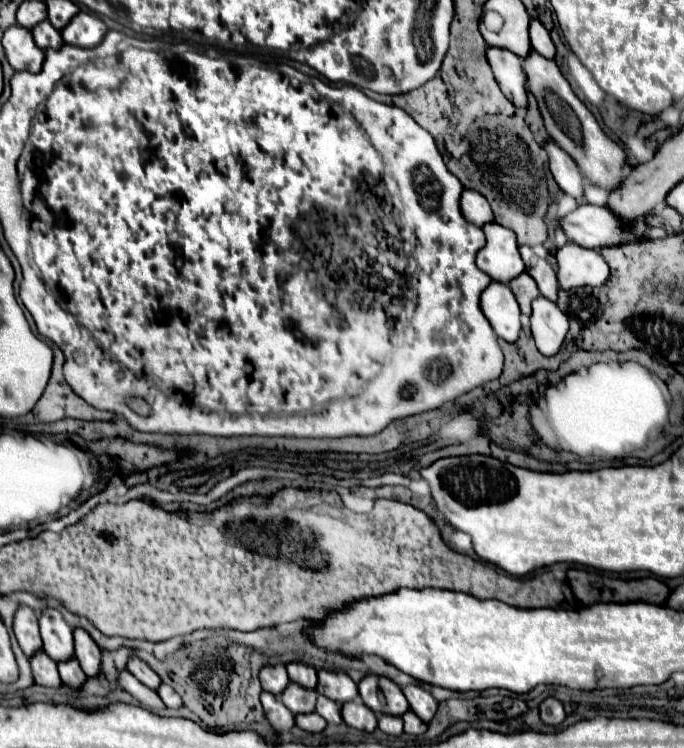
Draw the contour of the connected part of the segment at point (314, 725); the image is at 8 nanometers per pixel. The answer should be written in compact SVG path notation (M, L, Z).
M317 712L295 716L295 724L297 724L301 730L307 730L307 732L321 732L321 730L327 726L327 722L325 722Z

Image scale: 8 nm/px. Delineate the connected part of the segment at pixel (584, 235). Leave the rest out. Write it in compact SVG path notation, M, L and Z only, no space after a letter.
M585 202L561 218L559 226L569 236L569 240L585 248L621 246L647 238L645 234L635 232L635 224L615 216L609 206L593 206Z

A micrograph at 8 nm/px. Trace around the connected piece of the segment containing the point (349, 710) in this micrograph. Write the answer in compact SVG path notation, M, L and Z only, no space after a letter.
M351 700L347 704L343 704L343 720L357 728L357 730L367 730L367 732L373 732L377 728L377 716L375 712L371 712L363 702L359 700Z

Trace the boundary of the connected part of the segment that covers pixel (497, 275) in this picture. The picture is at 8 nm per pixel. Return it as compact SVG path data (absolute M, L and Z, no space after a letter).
M497 222L483 226L483 232L487 236L487 244L477 254L477 266L485 274L493 276L493 280L507 284L525 270L517 248L517 236Z

